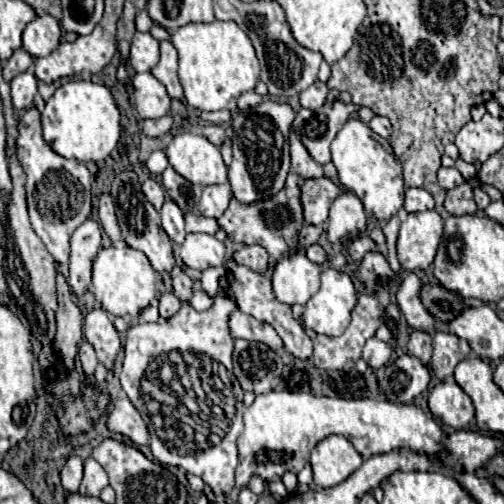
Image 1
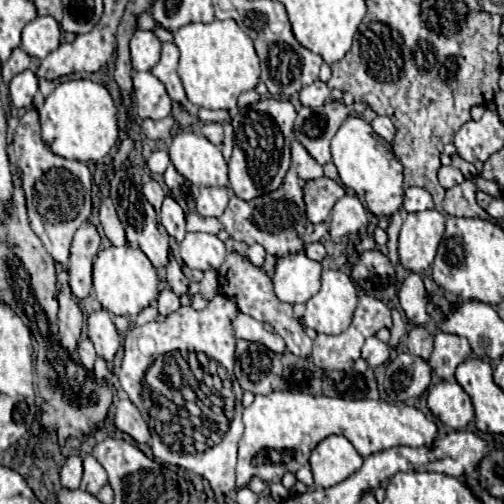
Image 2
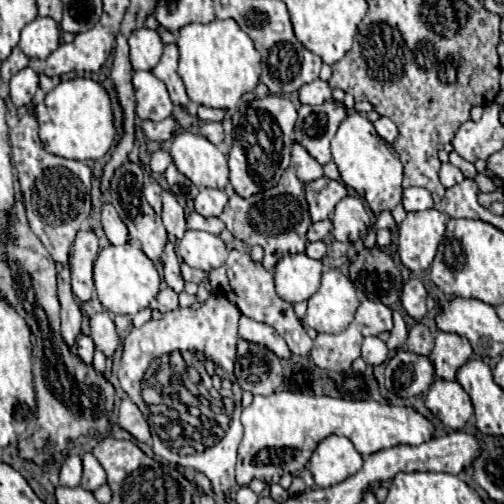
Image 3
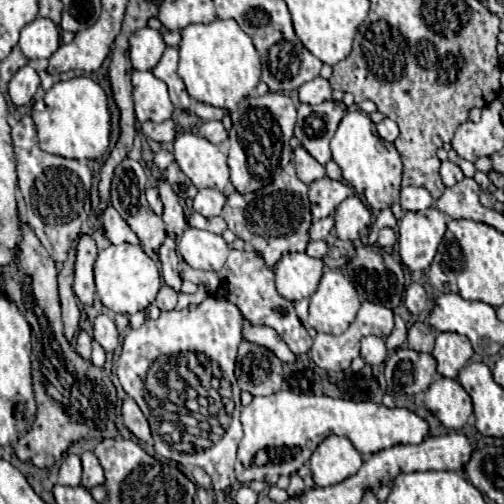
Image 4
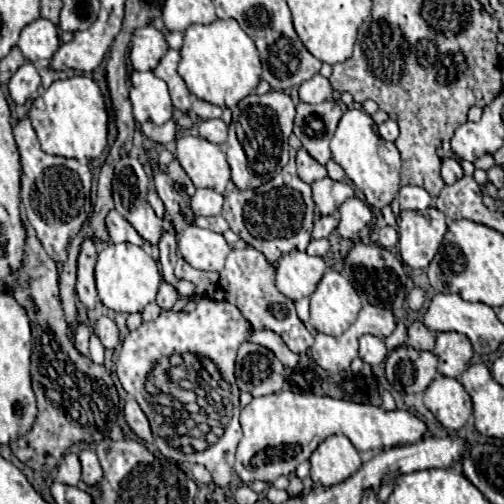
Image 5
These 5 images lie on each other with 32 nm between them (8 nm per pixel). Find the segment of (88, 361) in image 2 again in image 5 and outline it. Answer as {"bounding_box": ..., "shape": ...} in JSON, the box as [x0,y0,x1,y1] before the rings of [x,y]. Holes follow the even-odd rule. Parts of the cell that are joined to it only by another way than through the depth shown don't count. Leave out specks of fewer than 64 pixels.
{"bounding_box":[74,324,90,356],"shape":[[[78,324],[74,330],[74,346],[84,356],[88,356],[88,338],[90,338],[90,330],[84,324]]]}

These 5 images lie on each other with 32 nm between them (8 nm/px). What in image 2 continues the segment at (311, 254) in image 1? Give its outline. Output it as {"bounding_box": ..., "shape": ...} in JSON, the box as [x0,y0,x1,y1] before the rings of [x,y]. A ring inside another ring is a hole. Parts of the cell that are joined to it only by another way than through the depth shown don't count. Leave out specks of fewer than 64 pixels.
{"bounding_box":[306,242,326,262],"shape":[[[316,242],[316,244],[308,244],[308,246],[306,246],[306,256],[308,256],[310,260],[322,262],[324,256],[326,256],[326,250],[324,250],[324,246],[322,246],[320,242]]]}

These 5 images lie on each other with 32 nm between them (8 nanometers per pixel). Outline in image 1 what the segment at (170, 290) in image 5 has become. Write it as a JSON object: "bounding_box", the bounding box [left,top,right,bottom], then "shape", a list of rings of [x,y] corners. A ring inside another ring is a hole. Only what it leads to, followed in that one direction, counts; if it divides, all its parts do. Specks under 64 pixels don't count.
{"bounding_box":[160,294,180,318],"shape":[[[162,294],[160,298],[160,316],[162,318],[172,318],[180,310],[180,300],[174,294]]]}

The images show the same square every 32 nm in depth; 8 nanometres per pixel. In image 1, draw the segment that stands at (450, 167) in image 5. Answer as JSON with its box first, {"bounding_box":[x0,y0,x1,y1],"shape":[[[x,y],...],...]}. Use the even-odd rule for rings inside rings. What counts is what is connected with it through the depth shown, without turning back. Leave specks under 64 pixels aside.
{"bounding_box":[438,168,464,190],"shape":[[[440,168],[438,170],[438,184],[444,190],[452,190],[464,182],[462,174],[456,168]]]}

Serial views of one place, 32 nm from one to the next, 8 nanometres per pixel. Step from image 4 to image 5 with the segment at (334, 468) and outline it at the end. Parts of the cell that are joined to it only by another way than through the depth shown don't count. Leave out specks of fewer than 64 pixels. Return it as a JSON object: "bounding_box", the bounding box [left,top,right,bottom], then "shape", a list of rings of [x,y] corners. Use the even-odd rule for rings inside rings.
{"bounding_box":[310,436,362,486],"shape":[[[346,436],[326,438],[310,456],[310,476],[318,486],[334,486],[362,466],[358,450]]]}

